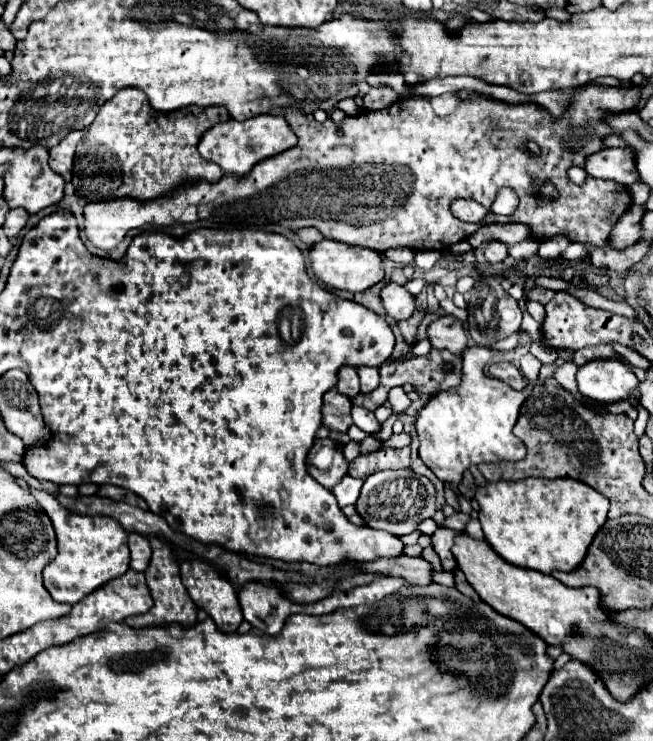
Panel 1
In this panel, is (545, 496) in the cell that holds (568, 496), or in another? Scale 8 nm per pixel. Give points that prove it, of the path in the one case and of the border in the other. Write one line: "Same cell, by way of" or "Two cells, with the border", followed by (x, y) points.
Same cell, by way of (557, 499)

